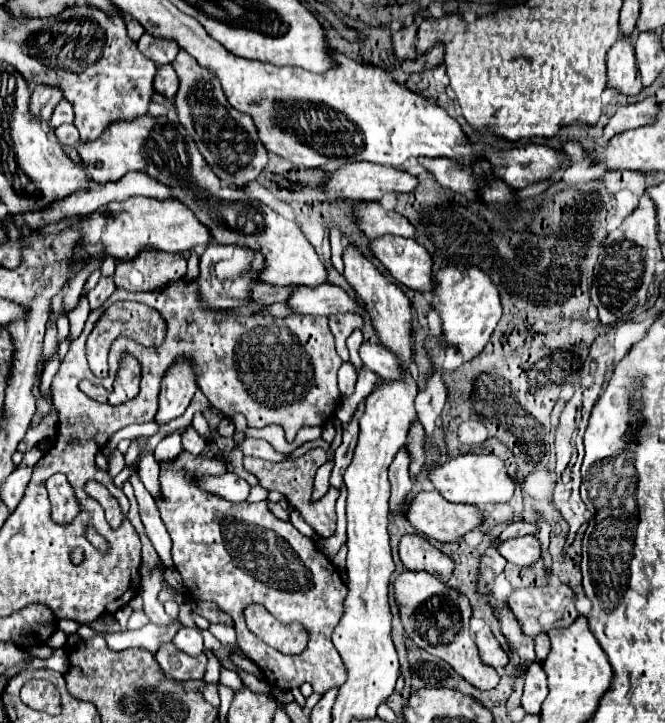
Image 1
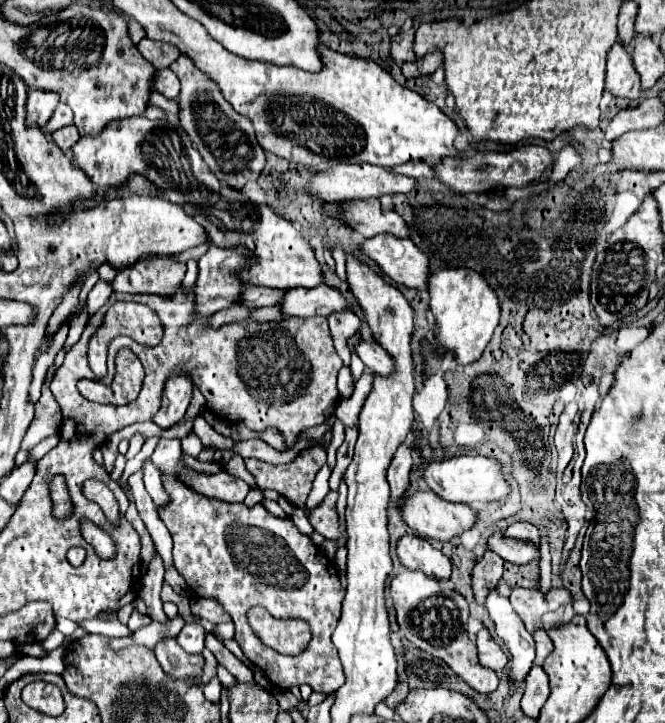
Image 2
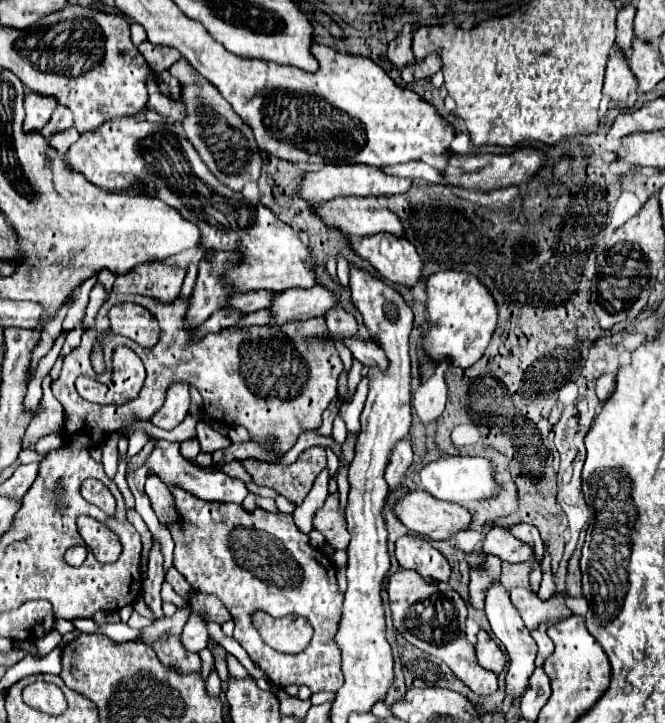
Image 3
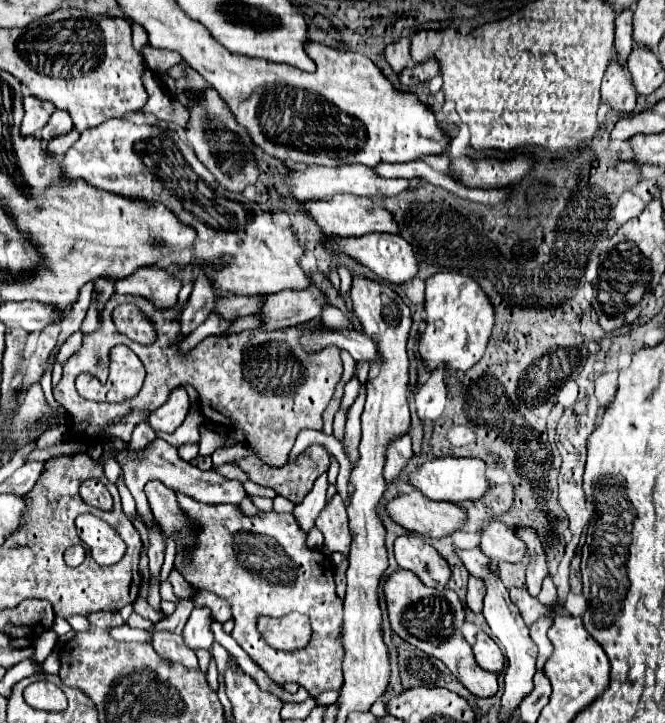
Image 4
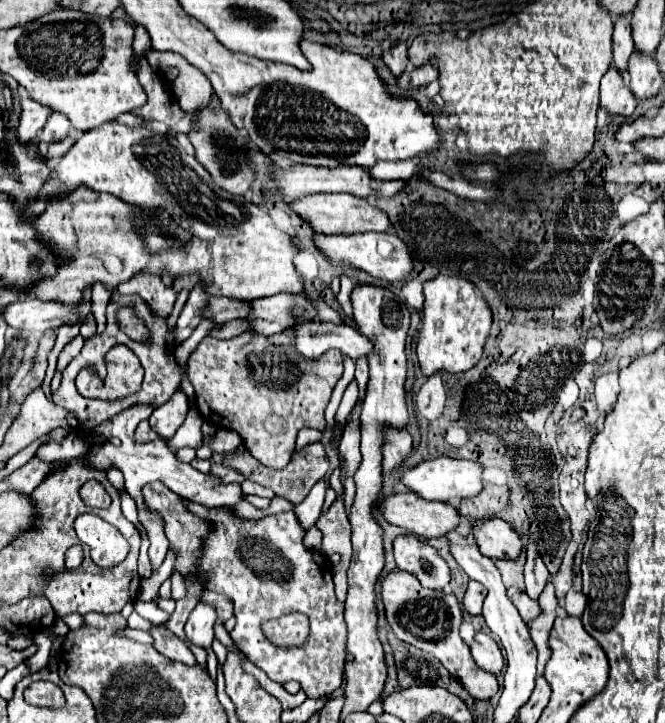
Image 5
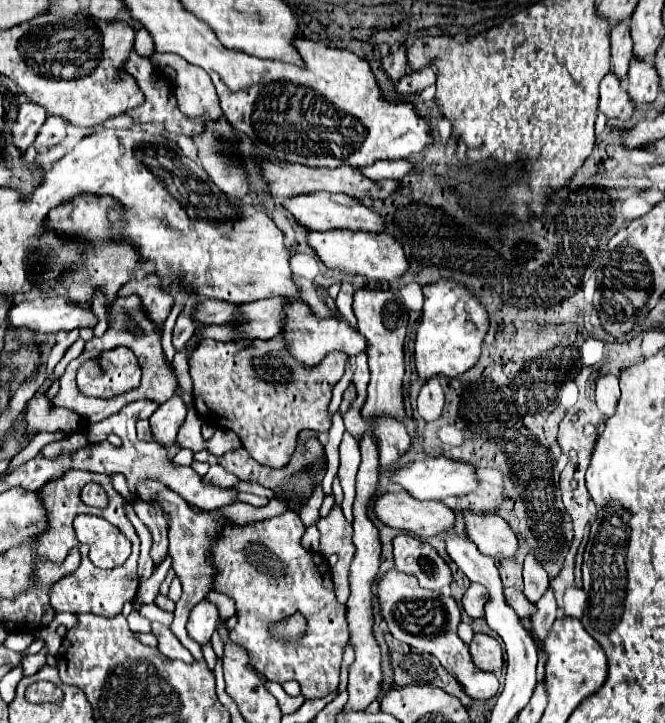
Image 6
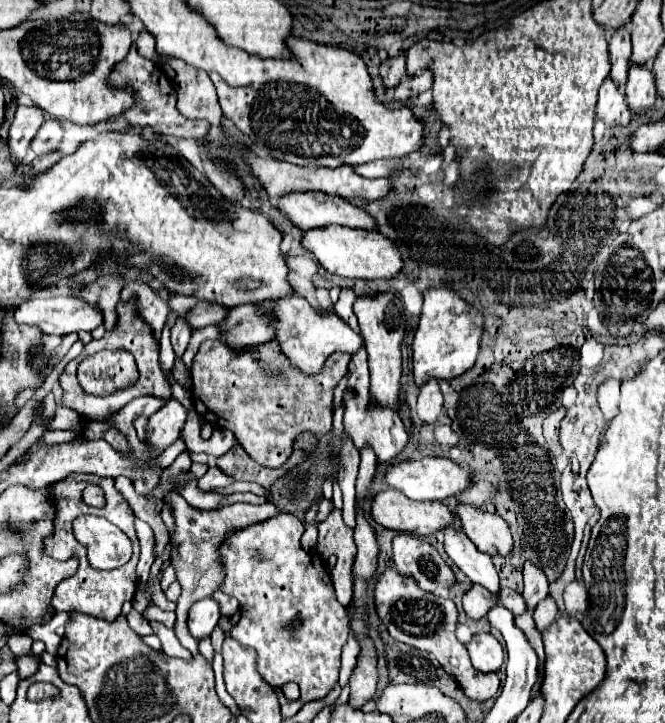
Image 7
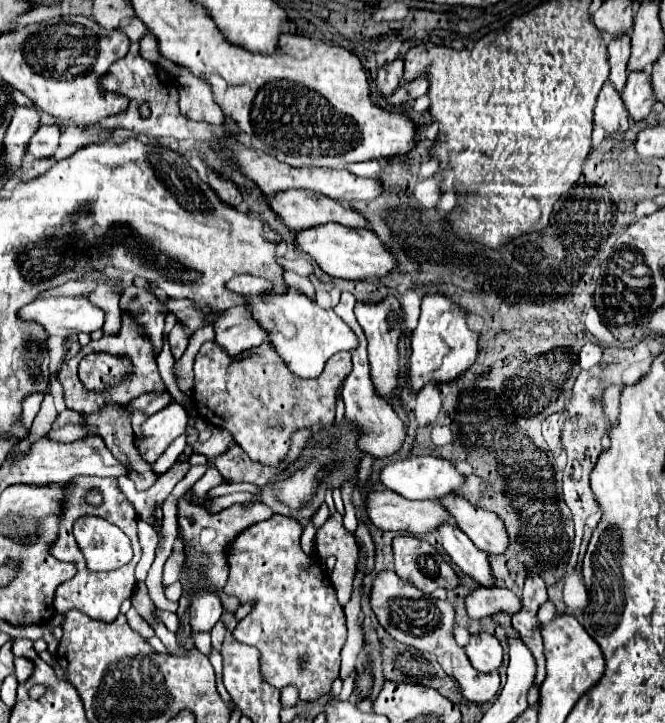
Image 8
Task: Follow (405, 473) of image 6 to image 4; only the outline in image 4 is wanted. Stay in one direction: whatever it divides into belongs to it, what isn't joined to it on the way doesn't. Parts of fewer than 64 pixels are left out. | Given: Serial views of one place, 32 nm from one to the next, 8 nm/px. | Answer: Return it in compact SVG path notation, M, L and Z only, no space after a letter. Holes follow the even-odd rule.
M442 456L442 458L430 460L424 466L420 466L410 476L410 482L418 490L422 490L424 496L428 496L432 500L446 500L446 502L464 504L464 502L480 500L484 494L488 494L490 482L488 482L486 470L488 470L488 464L484 460L480 460L480 458L452 458L452 456Z

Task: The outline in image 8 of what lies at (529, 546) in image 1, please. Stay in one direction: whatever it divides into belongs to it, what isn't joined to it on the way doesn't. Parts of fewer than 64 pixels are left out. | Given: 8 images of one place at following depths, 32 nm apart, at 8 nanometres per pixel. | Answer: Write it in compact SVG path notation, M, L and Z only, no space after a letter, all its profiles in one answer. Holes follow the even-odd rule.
M456 494L440 500L440 504L454 516L458 528L486 554L504 554L510 546L510 536L500 516L486 512Z

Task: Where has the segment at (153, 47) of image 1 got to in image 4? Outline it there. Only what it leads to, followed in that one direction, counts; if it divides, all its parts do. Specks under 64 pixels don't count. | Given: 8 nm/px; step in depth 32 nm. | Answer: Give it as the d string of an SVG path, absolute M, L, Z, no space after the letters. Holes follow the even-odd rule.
M146 44L142 48L142 56L144 56L148 68L152 68L152 72L156 72L156 74L164 74L166 68L172 68L174 64L180 64L180 60L182 60L182 56L178 52L152 48L150 44Z

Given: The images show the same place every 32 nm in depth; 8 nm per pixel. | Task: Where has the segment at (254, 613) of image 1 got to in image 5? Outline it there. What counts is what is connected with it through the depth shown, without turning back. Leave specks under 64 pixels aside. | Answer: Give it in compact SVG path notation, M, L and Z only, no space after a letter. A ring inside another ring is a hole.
M292 612L292 614L278 618L278 620L264 620L262 632L278 648L302 646L302 644L306 644L308 632L310 632L308 616L304 616L300 612Z

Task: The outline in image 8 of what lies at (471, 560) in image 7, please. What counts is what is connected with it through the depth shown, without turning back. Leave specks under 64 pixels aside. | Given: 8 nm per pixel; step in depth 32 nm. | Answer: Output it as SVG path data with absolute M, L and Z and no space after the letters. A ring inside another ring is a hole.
M442 524L438 528L438 534L440 534L440 544L444 552L452 558L452 562L464 574L468 574L472 580L476 580L484 588L496 586L496 576L492 572L488 554L478 550L460 528L452 524Z

